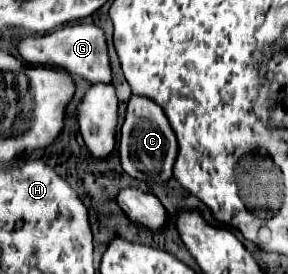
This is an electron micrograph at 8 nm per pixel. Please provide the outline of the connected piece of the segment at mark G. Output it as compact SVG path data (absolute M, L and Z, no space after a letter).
M79 22L63 26L61 30L53 30L43 36L29 36L17 42L17 52L29 64L53 64L67 70L73 76L81 76L95 82L111 82L111 66L107 56L107 44L103 30L94 24Z

